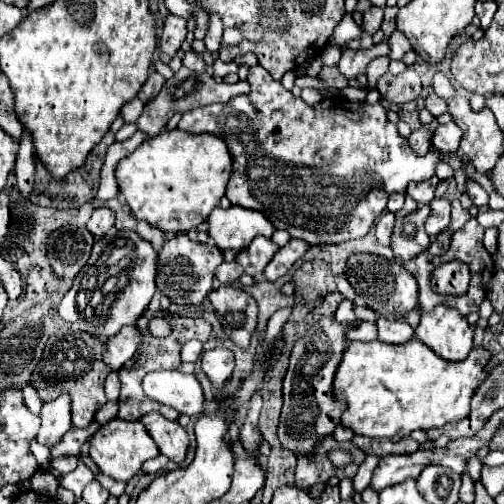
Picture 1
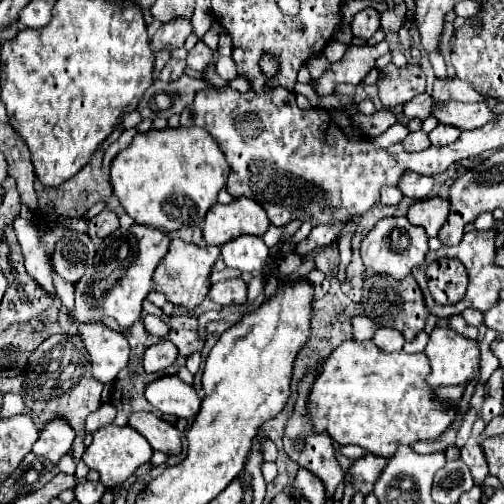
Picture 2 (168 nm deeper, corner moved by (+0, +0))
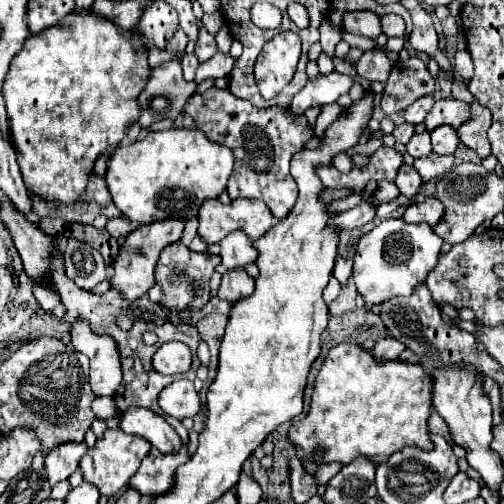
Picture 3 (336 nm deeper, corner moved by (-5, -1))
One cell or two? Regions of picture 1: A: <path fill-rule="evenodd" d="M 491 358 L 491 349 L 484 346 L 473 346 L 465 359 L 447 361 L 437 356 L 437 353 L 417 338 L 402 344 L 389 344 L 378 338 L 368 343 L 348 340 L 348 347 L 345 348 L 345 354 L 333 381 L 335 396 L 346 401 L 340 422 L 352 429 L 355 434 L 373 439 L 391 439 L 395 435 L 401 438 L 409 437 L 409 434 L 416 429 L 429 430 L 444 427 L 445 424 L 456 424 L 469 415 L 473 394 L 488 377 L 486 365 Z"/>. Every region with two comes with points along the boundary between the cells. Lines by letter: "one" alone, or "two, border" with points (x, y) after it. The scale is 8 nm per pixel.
A: one

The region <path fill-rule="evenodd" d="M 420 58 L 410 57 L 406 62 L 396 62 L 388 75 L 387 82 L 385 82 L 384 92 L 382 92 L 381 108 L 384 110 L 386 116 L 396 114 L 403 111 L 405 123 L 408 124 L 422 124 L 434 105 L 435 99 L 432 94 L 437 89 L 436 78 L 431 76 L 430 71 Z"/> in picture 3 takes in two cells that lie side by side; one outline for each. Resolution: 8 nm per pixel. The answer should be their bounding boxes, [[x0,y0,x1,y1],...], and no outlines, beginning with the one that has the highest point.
[[381,57,437,116],[403,95,435,124]]

